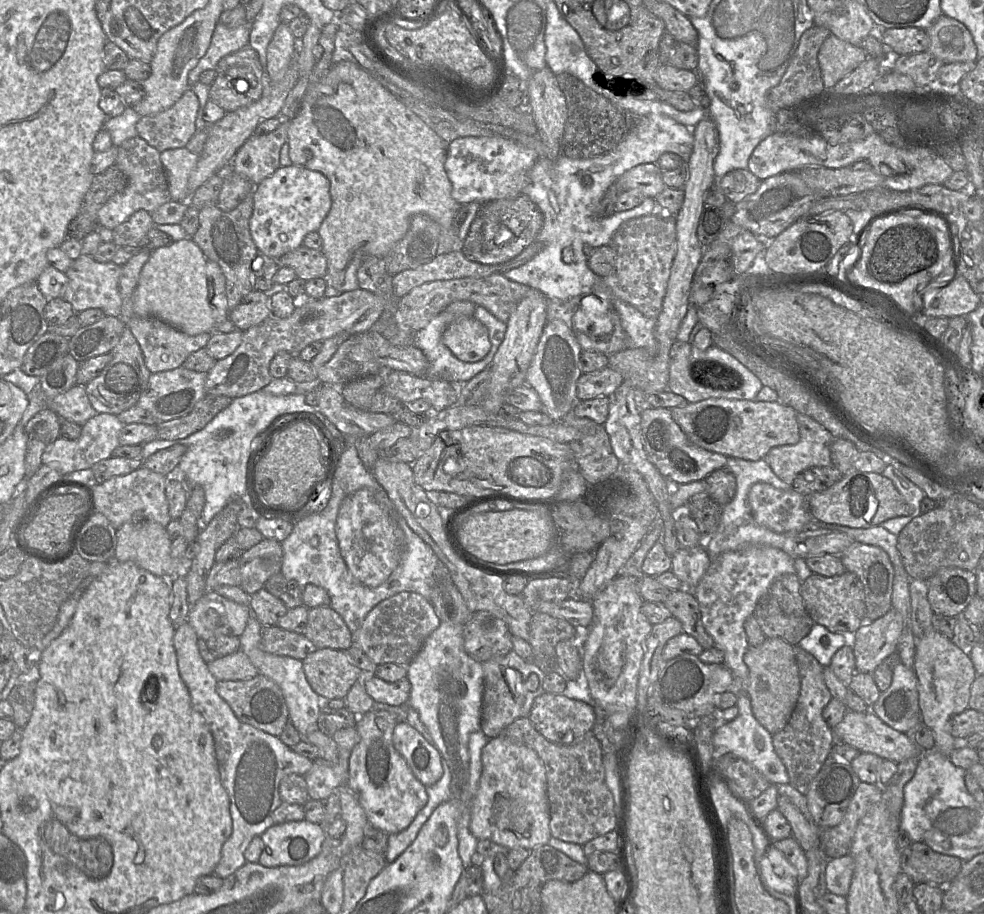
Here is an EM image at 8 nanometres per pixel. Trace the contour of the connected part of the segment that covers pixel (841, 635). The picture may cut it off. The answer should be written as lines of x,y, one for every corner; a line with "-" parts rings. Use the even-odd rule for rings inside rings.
814,623
809,634
798,643
812,654
823,667
831,663
835,652
845,645
854,646
855,632
831,632
825,626

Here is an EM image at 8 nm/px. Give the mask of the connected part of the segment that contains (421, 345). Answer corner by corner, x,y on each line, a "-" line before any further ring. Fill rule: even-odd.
456,301
447,306
441,313
435,316
427,326
418,330
414,336
414,345
419,348
428,361
428,369
424,377
428,379
443,379
452,384
464,384
479,372
484,370
493,361
493,358
501,345
506,333
506,323
497,319
493,314
482,306
476,306
469,301
-
459,317
474,317
488,329
491,349
488,354
480,361
469,363
455,357
442,341
445,329

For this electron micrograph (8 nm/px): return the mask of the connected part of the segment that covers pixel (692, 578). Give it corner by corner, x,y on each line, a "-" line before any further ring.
703,546
679,548
671,560
671,570
684,589
693,589
711,566
711,557

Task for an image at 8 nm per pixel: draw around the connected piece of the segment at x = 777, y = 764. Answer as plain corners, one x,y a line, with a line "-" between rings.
746,692
738,694
738,715
732,721
719,722
715,730
712,743
717,755
732,754
750,763
756,770
763,774
771,784
788,784
790,778
786,767
778,757
773,746
772,734
766,730
756,719
749,696

